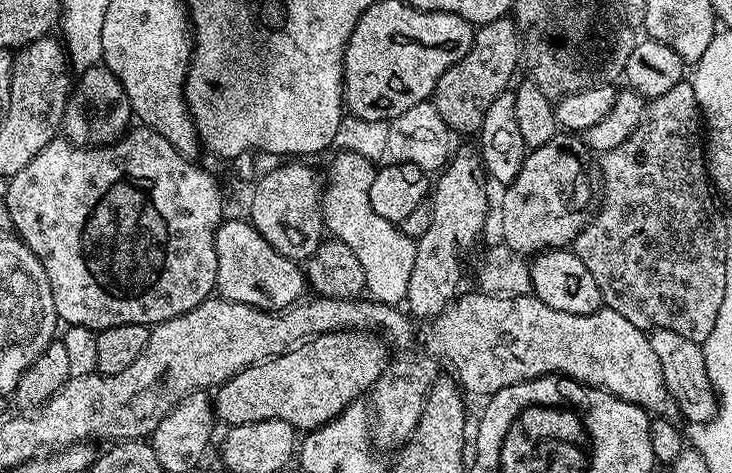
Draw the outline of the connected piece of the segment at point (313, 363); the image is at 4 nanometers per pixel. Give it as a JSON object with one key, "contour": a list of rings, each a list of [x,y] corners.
{"contour":[[[367,330],[313,336],[289,352],[242,369],[219,385],[216,396],[214,392],[215,419],[224,426],[281,420],[297,430],[321,428],[372,388],[390,363],[388,352],[389,345]]]}

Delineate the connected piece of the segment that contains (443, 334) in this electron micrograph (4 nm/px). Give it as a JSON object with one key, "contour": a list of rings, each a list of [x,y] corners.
{"contour":[[[479,290],[473,292],[465,291],[463,294],[457,295],[455,301],[445,308],[442,315],[435,317],[431,321],[432,324],[424,332],[424,348],[436,360],[441,360],[444,364],[456,368],[454,371],[455,379],[458,381],[461,389],[465,393],[473,392],[476,396],[487,398],[495,394],[498,390],[502,390],[506,386],[514,386],[523,380],[536,380],[540,376],[569,376],[572,380],[577,380],[580,384],[589,384],[592,388],[601,388],[610,394],[614,394],[618,398],[622,398],[631,404],[637,404],[649,414],[655,414],[657,417],[673,422],[681,419],[680,408],[672,401],[672,396],[668,392],[666,382],[662,378],[662,368],[658,362],[658,356],[654,354],[654,348],[645,329],[634,326],[634,322],[629,322],[626,318],[622,318],[622,314],[618,314],[614,310],[606,307],[600,307],[597,312],[590,314],[566,314],[562,310],[554,310],[554,306],[546,306],[546,302],[542,302],[535,294],[527,296],[494,296]]]}

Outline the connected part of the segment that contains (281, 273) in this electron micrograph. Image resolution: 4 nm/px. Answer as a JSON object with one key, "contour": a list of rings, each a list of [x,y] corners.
{"contour":[[[228,218],[221,223],[216,231],[216,253],[218,274],[215,291],[223,299],[275,312],[289,308],[305,295],[306,276],[301,265],[278,254],[278,250],[274,250],[274,246],[270,246],[270,242],[266,242],[266,238],[262,238],[262,234],[258,234],[258,230],[247,219]]]}

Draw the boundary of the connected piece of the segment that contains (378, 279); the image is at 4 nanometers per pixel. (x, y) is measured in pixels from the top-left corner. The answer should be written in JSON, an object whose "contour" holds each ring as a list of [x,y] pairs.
{"contour":[[[337,151],[332,165],[326,172],[327,183],[324,184],[324,226],[335,239],[341,240],[350,250],[354,250],[354,258],[362,265],[364,287],[371,299],[391,304],[403,305],[406,301],[406,290],[410,287],[410,273],[414,271],[414,254],[416,241],[410,239],[397,225],[390,223],[379,214],[374,214],[374,206],[370,206],[370,182],[374,182],[376,168],[373,161],[362,158],[362,154]]]}

